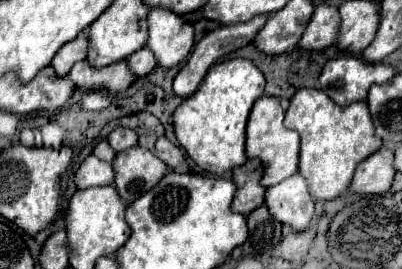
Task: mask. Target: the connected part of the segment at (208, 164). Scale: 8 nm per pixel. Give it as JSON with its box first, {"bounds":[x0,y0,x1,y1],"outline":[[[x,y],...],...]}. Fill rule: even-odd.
{"bounds":[174,58,264,174],"outline":[[[246,58],[216,62],[198,90],[174,110],[174,134],[186,154],[212,174],[224,174],[246,162],[246,122],[250,108],[264,94],[264,74]]]}

